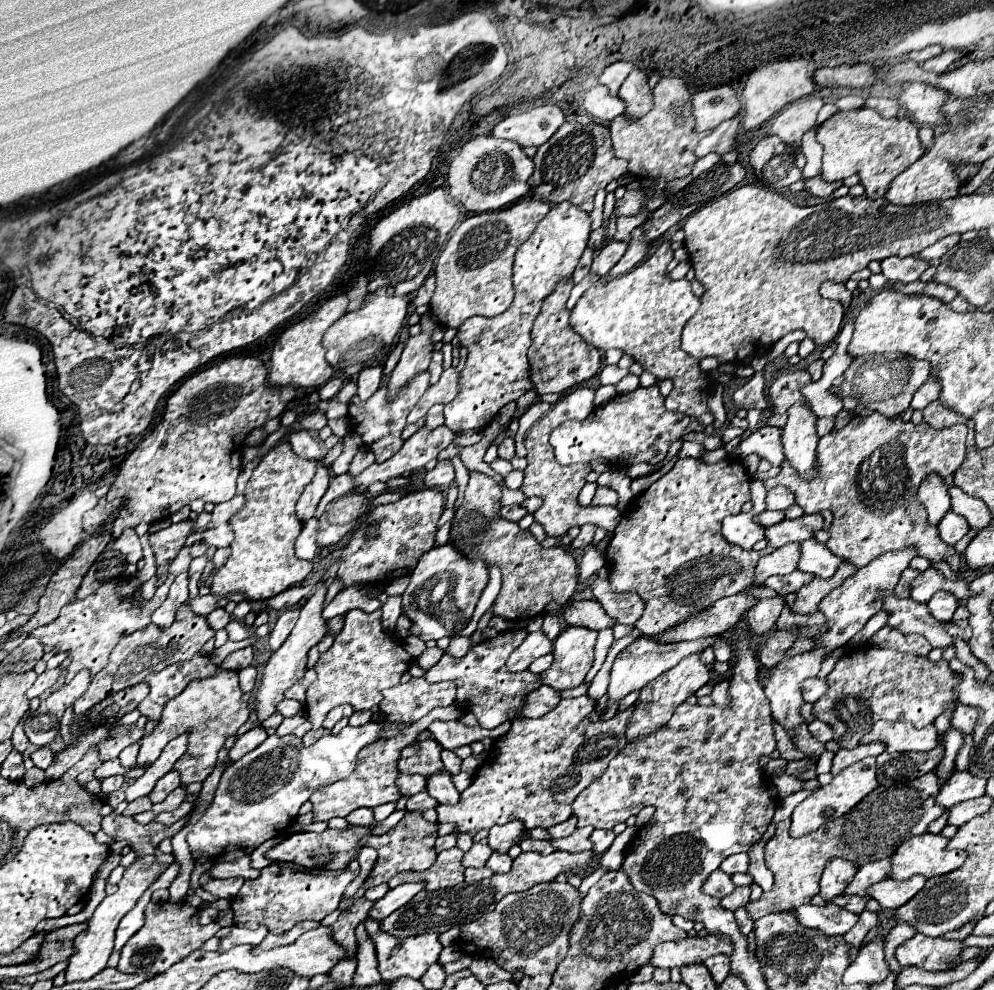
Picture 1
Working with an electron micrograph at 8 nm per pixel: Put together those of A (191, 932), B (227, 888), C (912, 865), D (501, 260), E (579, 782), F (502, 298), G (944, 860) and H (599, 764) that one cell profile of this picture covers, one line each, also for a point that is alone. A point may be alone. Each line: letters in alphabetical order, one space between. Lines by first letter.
A
B
C G
D F
E H

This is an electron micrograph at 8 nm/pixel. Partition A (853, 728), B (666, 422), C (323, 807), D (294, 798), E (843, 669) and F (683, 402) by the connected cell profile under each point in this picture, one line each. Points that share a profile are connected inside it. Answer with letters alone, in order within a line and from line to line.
A E
B
C
D
F

